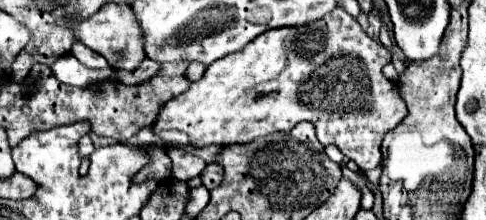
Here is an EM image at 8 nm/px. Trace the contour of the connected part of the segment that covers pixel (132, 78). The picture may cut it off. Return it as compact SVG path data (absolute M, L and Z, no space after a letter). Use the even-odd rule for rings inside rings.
M144 59L138 71L134 71L134 73L116 73L116 79L124 85L140 85L144 81L150 81L158 71L160 71L160 65L156 61Z

